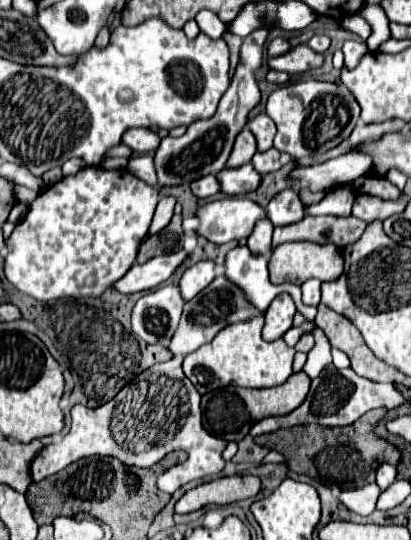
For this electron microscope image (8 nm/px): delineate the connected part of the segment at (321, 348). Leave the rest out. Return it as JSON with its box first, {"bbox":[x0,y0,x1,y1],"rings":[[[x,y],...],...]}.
{"bbox":[303,328,331,378],"rings":[[[315,328],[313,332],[315,336],[315,348],[309,352],[309,358],[303,366],[303,372],[309,376],[309,378],[315,378],[321,374],[321,370],[331,364],[331,344],[327,340],[327,336],[323,334],[321,328]]]}

